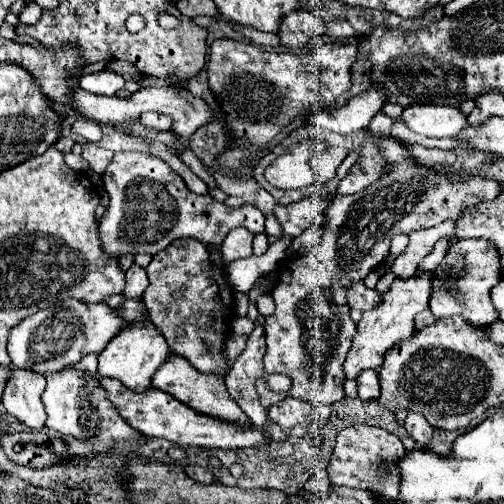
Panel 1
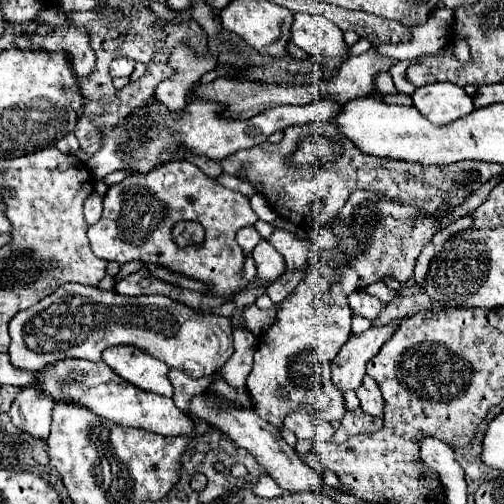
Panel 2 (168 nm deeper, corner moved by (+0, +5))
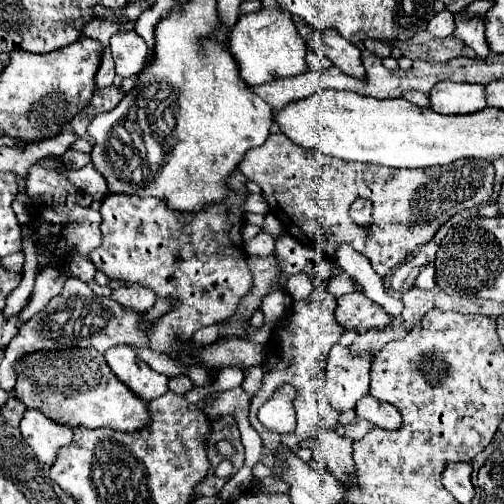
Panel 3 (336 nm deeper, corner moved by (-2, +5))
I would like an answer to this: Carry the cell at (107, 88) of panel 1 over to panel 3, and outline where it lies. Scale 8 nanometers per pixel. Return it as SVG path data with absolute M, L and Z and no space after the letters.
M119 31L111 37L111 53L119 77L133 77L147 59L147 43L135 31Z

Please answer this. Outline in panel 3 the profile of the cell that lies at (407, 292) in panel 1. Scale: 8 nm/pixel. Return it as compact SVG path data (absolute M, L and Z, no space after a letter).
M335 345L325 367L325 395L339 413L355 409L355 403L369 393L369 355L353 357L347 347Z

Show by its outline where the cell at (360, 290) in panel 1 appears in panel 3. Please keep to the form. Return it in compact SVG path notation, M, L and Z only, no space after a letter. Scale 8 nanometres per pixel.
M357 291L337 297L335 319L343 323L343 329L357 329L357 333L385 329L393 321L381 305Z

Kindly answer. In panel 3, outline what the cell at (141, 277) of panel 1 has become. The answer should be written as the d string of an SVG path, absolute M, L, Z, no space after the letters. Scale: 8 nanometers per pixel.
M119 287L111 293L111 299L117 301L127 311L147 311L153 307L155 299L151 291L141 291L141 287Z

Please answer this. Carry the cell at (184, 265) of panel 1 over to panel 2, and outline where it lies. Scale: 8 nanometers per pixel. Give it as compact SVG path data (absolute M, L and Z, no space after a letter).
M183 221L173 227L173 241L177 247L201 247L205 241L205 229L195 221Z

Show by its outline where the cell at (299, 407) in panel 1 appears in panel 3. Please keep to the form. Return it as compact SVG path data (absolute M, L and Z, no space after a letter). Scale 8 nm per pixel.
M323 431L321 435L315 437L315 441L319 443L317 447L313 447L317 459L325 461L327 465L327 471L333 473L341 483L345 485L355 485L351 481L351 475L353 475L353 441L347 439L347 437L341 437L337 435L335 431Z

